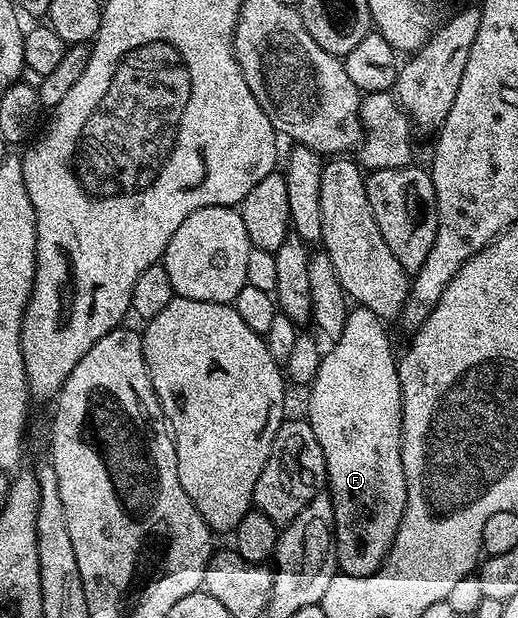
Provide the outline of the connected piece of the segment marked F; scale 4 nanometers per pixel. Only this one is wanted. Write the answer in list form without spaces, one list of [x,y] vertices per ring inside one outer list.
[[[354,305],[347,316],[347,324],[343,332],[332,343],[333,346],[321,358],[317,371],[313,374],[313,387],[309,390],[309,415],[307,421],[311,432],[315,432],[315,440],[319,440],[319,448],[323,448],[325,461],[325,477],[327,479],[327,493],[333,501],[333,515],[335,528],[333,536],[337,544],[337,569],[340,573],[351,576],[371,576],[389,555],[391,544],[395,540],[395,532],[403,520],[403,512],[407,504],[407,480],[403,472],[403,456],[401,455],[401,381],[397,375],[398,355],[393,355],[393,342],[385,331],[386,319],[375,316],[366,306]]]

